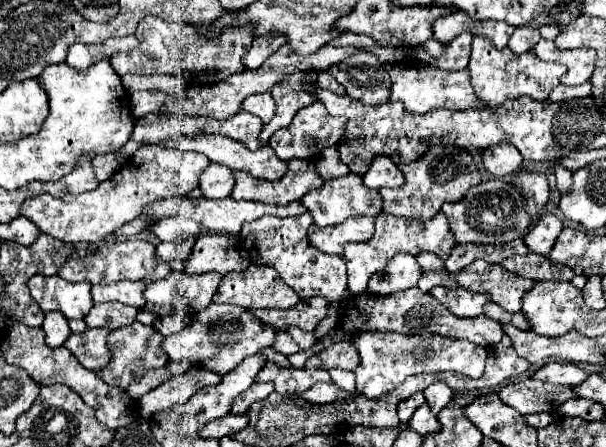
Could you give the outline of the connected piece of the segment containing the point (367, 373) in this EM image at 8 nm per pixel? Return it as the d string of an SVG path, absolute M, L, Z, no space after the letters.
M365 332L359 338L355 338L353 344L357 346L357 352L361 356L361 364L355 370L357 392L367 398L379 398L395 390L411 374L453 370L469 378L481 378L487 362L487 350L483 346L477 346L469 340L455 340L437 334L403 336L397 332L389 332L389 334Z

